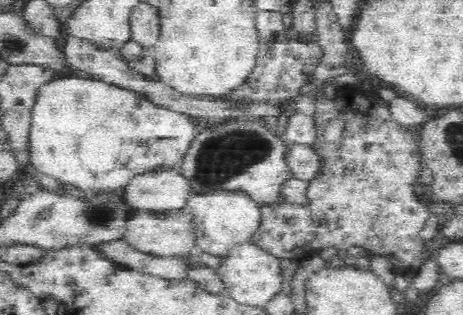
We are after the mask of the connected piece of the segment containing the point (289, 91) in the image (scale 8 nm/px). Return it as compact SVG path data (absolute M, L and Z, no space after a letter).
M291 29L278 32L276 39L270 43L261 43L257 48L257 58L254 68L246 82L229 94L237 102L266 102L267 104L291 104L298 95L305 82L306 73L314 73L320 64L320 47L314 44L304 44L295 38Z

